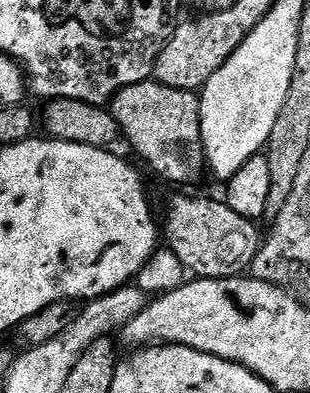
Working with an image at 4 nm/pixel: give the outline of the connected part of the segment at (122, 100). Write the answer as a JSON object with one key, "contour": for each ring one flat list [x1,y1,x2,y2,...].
{"contour":[[154,81,129,85,121,89,109,104,111,116,117,121,122,138,131,142,131,147,160,175,171,183,195,183,208,170,207,155,203,151,201,137,201,113,199,112,199,95,193,91,169,89]]}

